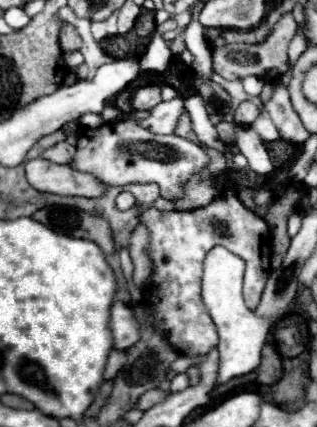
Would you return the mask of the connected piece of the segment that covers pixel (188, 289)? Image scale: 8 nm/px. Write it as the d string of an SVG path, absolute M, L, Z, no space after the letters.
M229 191L225 197L211 201L207 207L199 207L193 211L159 211L155 207L147 209L141 215L141 223L147 225L151 233L149 255L153 259L153 275L151 289L147 297L151 299L151 307L157 313L159 327L167 333L169 343L183 355L205 355L217 347L219 335L215 333L213 319L209 317L203 299L201 299L201 277L203 277L203 259L215 245L225 245L231 253L239 255L247 263L247 275L243 285L245 305L255 311L261 293L265 289L265 281L269 275L269 247L271 233L267 223L245 209L241 201Z

